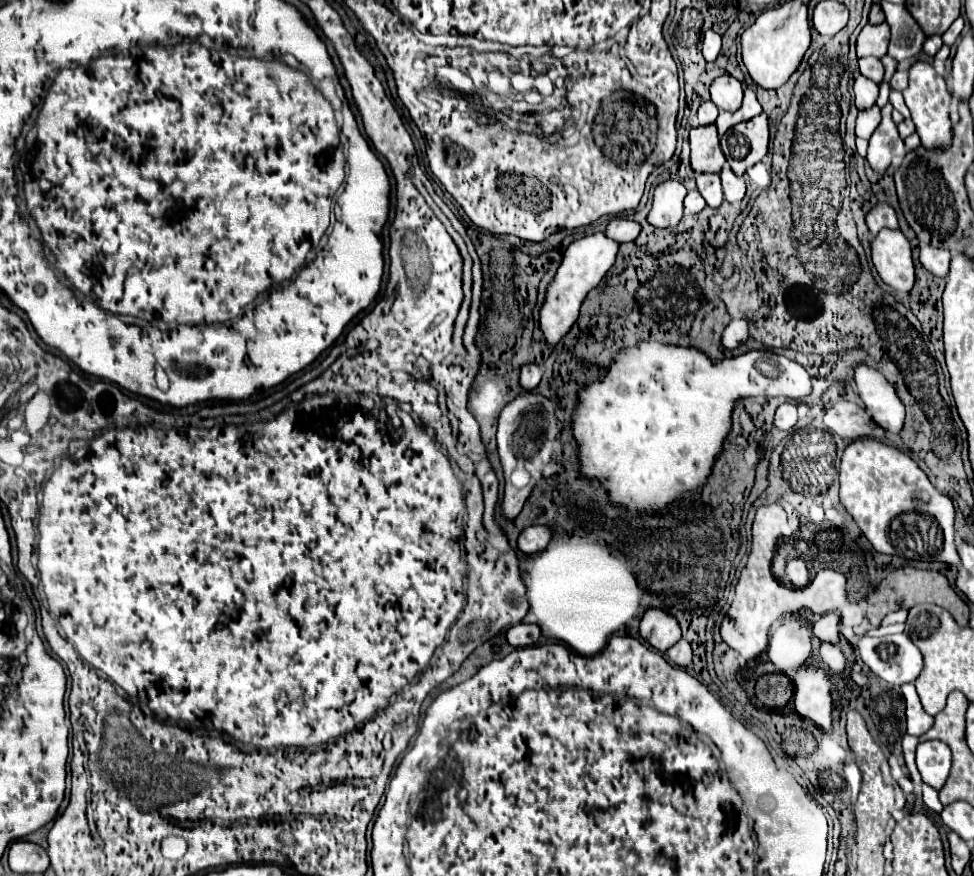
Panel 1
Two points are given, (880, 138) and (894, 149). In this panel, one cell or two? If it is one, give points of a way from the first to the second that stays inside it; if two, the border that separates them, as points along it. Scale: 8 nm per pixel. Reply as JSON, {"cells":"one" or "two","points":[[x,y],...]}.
{"cells":"one","points":[[888,141]]}

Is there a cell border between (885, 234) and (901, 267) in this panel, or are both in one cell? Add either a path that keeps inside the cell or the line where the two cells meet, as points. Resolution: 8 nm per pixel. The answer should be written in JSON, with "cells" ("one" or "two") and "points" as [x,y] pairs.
{"cells":"one","points":[[898,251]]}

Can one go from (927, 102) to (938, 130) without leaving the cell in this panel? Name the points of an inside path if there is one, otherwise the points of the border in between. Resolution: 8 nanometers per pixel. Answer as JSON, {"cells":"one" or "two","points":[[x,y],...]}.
{"cells":"one","points":[[937,116]]}

